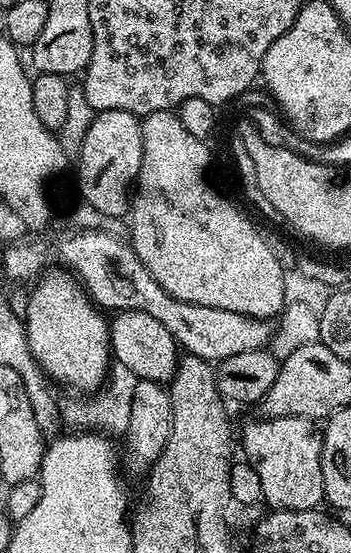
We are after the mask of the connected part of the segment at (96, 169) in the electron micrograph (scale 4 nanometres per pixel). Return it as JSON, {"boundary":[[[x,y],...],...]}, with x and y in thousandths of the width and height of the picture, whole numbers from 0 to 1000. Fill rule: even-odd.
{"boundary":[[[299,199],[274,203],[265,221],[242,241],[242,257],[219,277],[225,289],[225,347],[234,367],[288,380],[288,387],[350,394],[365,389],[385,324],[402,307],[402,217],[356,199]]]}

